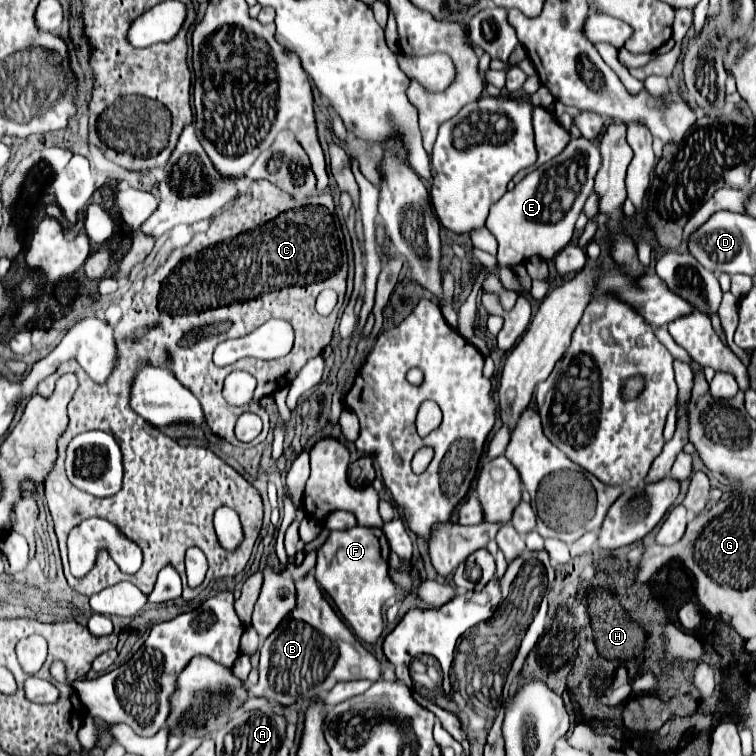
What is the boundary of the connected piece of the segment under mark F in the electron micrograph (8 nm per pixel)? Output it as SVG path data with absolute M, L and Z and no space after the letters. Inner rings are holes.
M354 526L350 530L330 532L328 540L318 550L316 580L332 596L340 614L346 618L350 628L360 640L376 642L384 630L382 604L400 594L388 574L390 546L382 530Z

